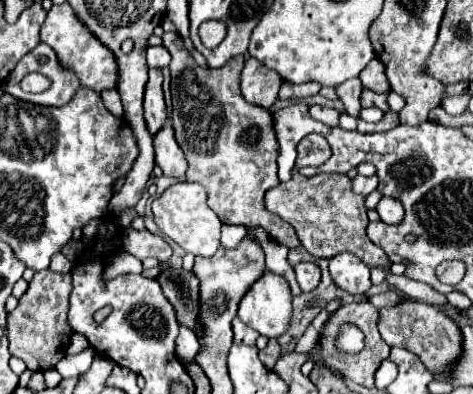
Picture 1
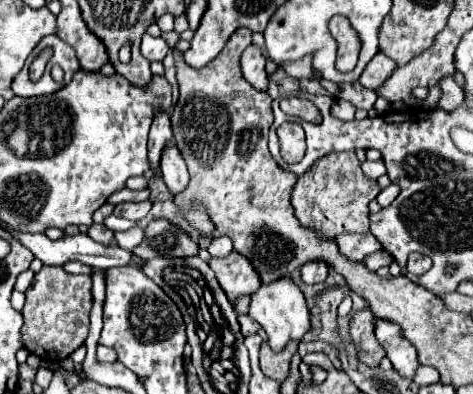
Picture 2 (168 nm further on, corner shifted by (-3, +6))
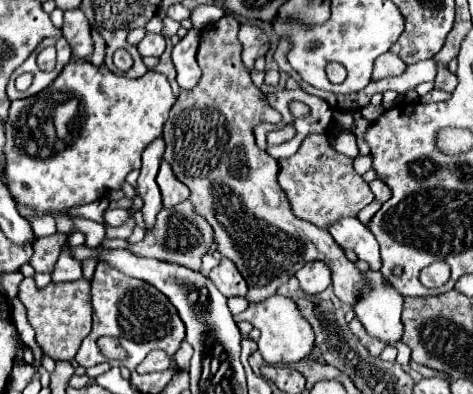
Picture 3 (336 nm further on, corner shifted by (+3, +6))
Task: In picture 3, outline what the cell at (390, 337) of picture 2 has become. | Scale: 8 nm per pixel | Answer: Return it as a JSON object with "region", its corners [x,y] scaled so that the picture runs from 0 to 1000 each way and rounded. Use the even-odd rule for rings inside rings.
{"region":[[[795,685],[770,695],[778,711],[778,736],[748,777],[753,807],[765,817],[774,843],[799,863],[808,863],[816,878],[833,878],[850,858],[850,751],[825,731],[812,726],[808,695]]]}

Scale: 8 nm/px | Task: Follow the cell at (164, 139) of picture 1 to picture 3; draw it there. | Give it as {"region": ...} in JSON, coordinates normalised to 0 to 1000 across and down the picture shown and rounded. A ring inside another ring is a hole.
{"region":[[[342,406],[342,416],[338,416],[338,437],[334,437],[330,457],[334,457],[338,487],[342,487],[347,528],[364,528],[376,513],[389,513],[397,503],[397,477],[368,447],[364,421],[351,406]]]}

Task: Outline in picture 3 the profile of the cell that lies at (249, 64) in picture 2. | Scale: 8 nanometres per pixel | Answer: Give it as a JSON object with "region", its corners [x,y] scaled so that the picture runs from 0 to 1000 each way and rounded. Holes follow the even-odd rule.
{"region":[[[512,61],[507,81],[503,81],[503,102],[512,112],[512,157],[524,178],[533,178],[541,147],[550,147],[567,132],[571,102],[550,71],[524,66],[524,61]]]}

